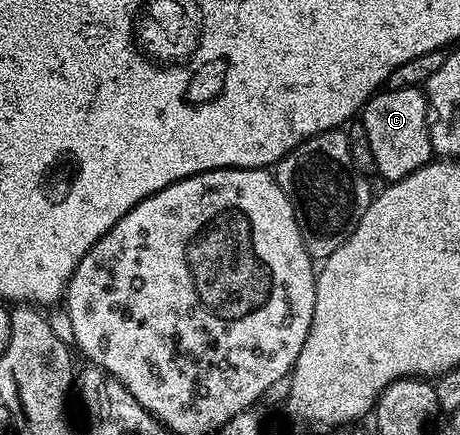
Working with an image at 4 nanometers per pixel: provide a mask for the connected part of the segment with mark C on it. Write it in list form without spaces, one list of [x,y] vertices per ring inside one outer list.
[[[382,88],[360,109],[359,121],[360,117],[369,153],[373,156],[373,165],[382,177],[382,182],[402,181],[407,175],[428,165],[434,156],[433,144],[429,138],[429,103],[420,88]]]

